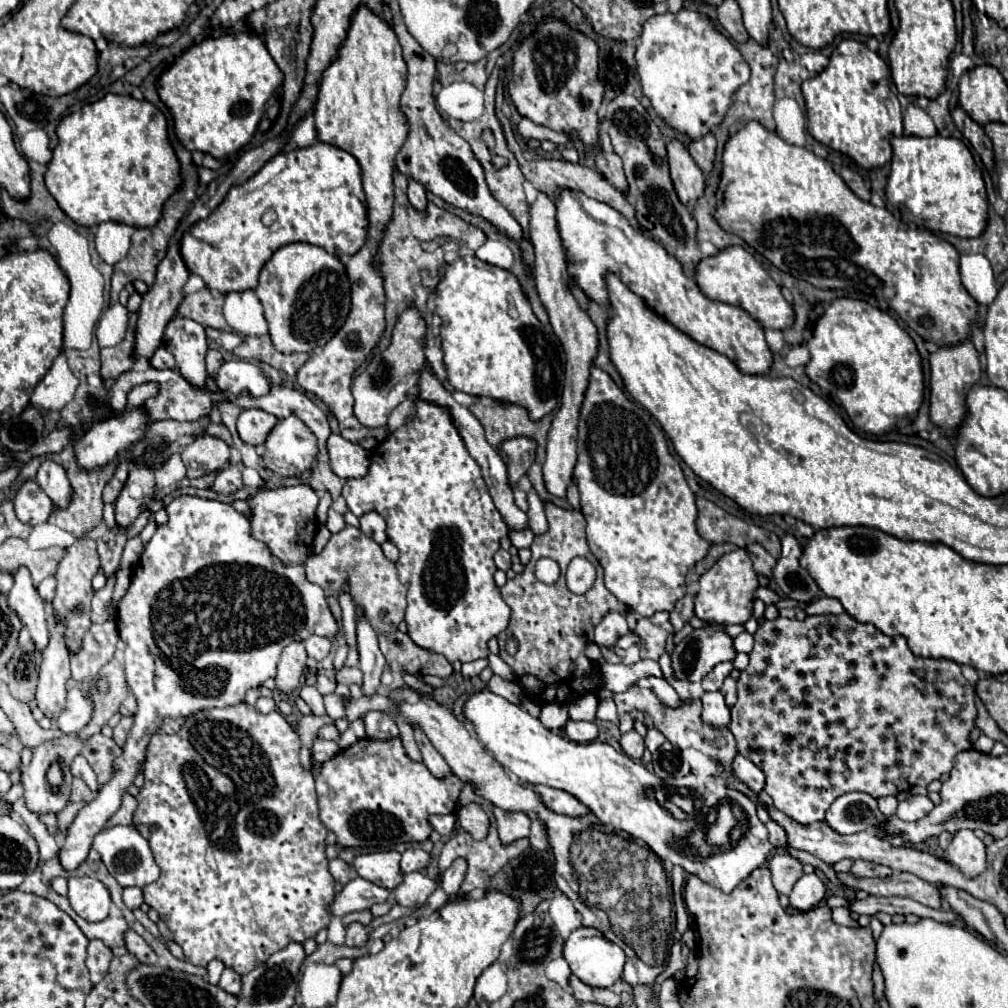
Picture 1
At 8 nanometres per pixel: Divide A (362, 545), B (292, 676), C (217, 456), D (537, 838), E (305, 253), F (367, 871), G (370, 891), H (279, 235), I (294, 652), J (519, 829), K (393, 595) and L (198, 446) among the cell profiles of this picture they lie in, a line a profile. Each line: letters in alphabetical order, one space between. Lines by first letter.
A K
B I
C L
D
E
F
G
H
J

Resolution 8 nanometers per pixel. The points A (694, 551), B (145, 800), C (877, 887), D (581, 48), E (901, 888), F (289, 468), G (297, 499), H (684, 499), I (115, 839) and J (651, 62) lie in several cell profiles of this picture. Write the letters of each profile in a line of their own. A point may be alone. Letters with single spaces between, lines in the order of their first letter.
A H
B
C E
D
F
G
I
J

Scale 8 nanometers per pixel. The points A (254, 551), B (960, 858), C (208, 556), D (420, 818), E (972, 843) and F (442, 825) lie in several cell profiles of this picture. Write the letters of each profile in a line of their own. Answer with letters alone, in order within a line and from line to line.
A C
B E
D
F

